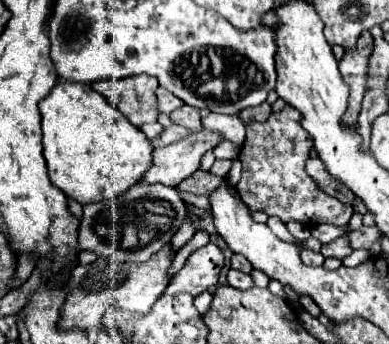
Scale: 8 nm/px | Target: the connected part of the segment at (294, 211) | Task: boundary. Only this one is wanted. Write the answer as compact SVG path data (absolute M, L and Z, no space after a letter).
M287 105L279 113L271 113L271 117L263 123L251 121L247 123L247 139L241 147L239 159L243 163L243 175L239 181L239 197L253 211L263 211L269 217L279 217L283 223L297 221L305 227L315 227L319 223L345 225L349 223L353 209L327 193L317 189L315 181L305 175L305 161L313 143L305 129L301 129L301 113Z

